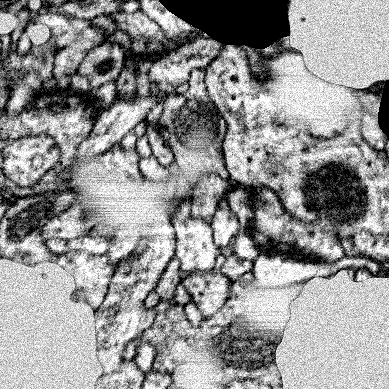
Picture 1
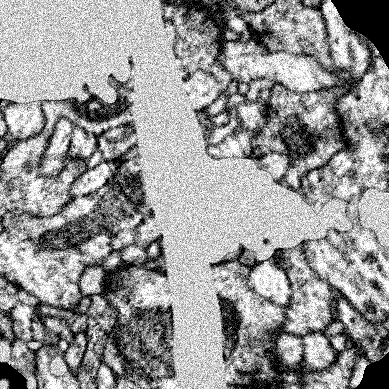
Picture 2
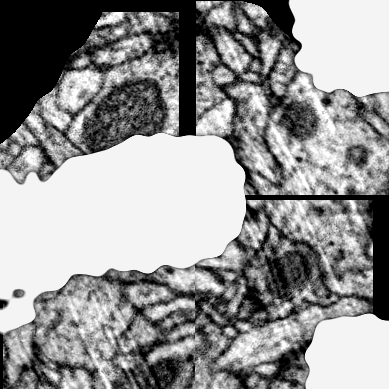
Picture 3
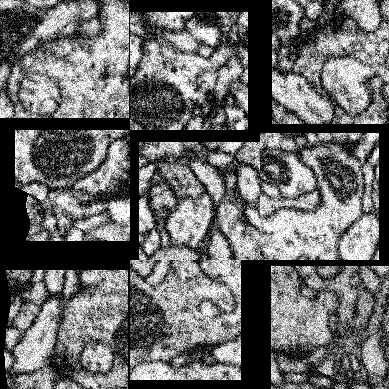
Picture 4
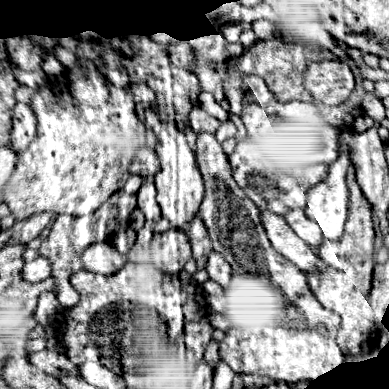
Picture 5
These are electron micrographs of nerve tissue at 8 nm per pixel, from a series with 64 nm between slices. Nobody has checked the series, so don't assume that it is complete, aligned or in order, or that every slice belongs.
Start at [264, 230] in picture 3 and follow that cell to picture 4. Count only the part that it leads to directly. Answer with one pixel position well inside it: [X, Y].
[185, 183]

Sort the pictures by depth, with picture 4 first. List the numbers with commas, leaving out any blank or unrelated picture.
4, 1, 3, 2, 5

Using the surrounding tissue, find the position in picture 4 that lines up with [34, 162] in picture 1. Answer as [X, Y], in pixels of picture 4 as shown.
[345, 88]

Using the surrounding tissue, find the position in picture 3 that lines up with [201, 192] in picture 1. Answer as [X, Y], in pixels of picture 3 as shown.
[243, 243]

